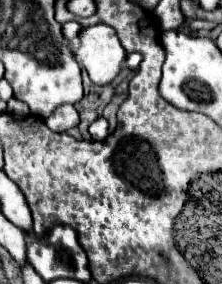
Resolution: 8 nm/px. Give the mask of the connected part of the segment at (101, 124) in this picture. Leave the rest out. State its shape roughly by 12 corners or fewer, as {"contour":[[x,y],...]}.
{"contour":[[96,118],[90,124],[94,140],[104,140],[108,136],[106,118]]}

